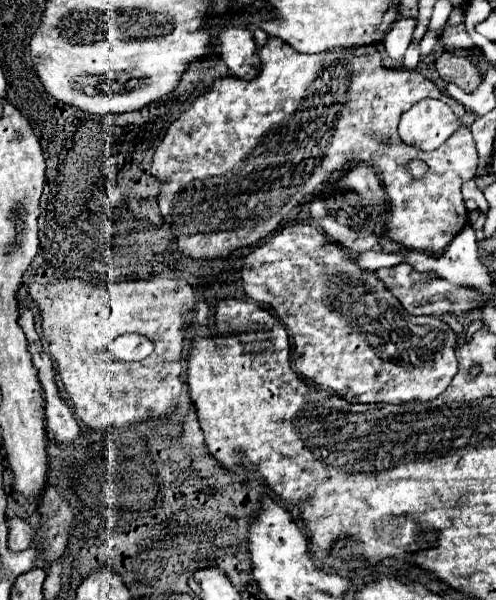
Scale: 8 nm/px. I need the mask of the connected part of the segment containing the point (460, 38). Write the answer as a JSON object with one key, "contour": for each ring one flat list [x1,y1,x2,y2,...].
{"contour":[[462,23,456,25,456,27,444,29,444,33,442,33,442,37,440,37,438,43,450,45,450,47,464,47,464,49,468,49,468,51,476,51,476,49,470,45,470,37,468,37,466,27,464,27]]}

